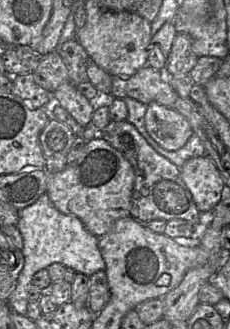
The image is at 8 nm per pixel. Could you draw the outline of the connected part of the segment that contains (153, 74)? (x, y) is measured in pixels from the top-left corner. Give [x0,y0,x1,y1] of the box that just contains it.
[110,65,179,108]

